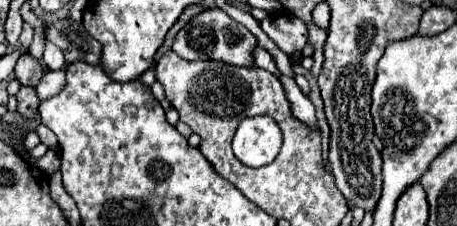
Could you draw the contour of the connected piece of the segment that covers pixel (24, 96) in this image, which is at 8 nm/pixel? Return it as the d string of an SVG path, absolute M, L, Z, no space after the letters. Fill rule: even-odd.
M21 87L19 89L19 93L17 93L17 101L19 101L19 105L17 105L17 111L25 117L25 119L33 119L33 115L37 113L37 107L39 107L39 97L37 97L37 93L35 93L35 89L33 87Z

